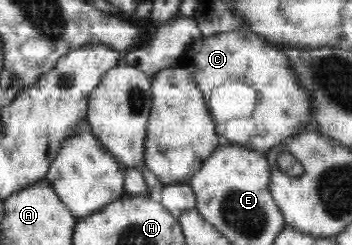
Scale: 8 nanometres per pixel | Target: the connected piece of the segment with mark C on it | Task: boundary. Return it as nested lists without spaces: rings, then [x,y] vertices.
[[[250,30],[236,32],[216,32],[212,36],[200,38],[186,49],[177,66],[185,67],[193,74],[204,98],[212,94],[214,88],[224,86],[228,80],[242,80],[252,86],[258,94],[254,114],[240,122],[217,124],[217,133],[232,145],[244,146],[265,154],[278,143],[284,142],[297,132],[314,128],[312,124],[310,94],[296,81],[294,69],[290,69],[290,58],[275,45]]]

